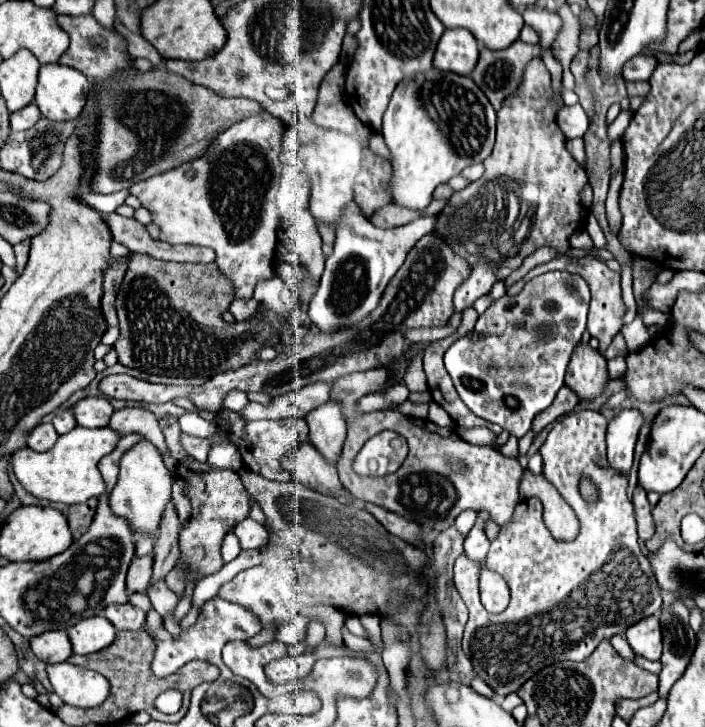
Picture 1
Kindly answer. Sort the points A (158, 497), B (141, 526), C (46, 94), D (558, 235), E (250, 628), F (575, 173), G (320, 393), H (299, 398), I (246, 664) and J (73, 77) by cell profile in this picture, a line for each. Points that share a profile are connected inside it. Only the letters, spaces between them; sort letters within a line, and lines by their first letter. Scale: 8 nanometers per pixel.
A B
C J
D F
E
G H
I

